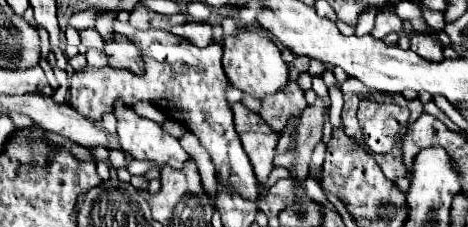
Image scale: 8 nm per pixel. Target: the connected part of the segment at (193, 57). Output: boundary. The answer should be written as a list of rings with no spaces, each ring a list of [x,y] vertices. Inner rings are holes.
[[[114,21],[114,31],[126,35],[140,51],[146,63],[144,75],[134,75],[130,71],[118,71],[110,67],[94,69],[86,67],[84,71],[72,73],[68,77],[70,99],[68,103],[90,121],[100,121],[104,113],[114,109],[114,103],[120,101],[126,107],[132,107],[136,101],[150,101],[156,105],[168,119],[178,123],[186,123],[186,129],[194,133],[202,147],[210,153],[212,163],[216,167],[216,175],[224,185],[232,185],[244,199],[258,199],[258,183],[252,175],[252,165],[240,147],[240,137],[236,135],[232,123],[232,109],[226,101],[228,79],[224,79],[222,69],[222,47],[218,43],[210,43],[200,49],[186,39],[172,35],[170,31],[160,29],[134,29],[128,23]]]

